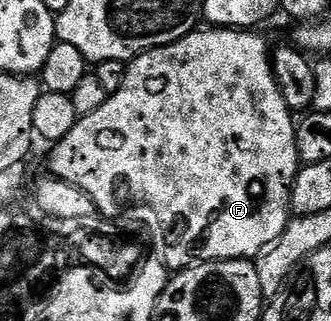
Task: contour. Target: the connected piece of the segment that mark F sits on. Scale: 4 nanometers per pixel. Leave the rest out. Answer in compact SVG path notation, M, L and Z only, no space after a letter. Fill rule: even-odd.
M199 28L179 42L147 50L129 63L120 92L109 95L106 102L96 108L96 112L81 115L72 132L53 143L49 173L80 188L93 200L94 208L107 216L117 215L114 213L121 208L122 201L126 198L126 186L130 186L132 193L139 194L146 201L147 208L154 213L154 218L160 225L174 226L174 238L178 241L178 258L183 267L193 266L197 262L222 262L226 258L254 260L278 241L292 217L290 190L300 169L295 129L295 115L288 108L288 104L284 104L284 96L274 79L271 43L266 43L258 32L250 28Z

